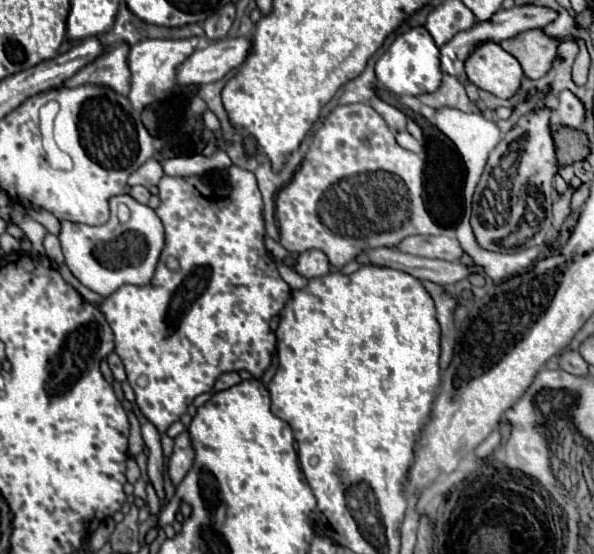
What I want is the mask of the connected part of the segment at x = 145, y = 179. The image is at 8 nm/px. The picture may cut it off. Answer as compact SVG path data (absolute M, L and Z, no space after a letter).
M148 160L148 162L142 164L136 172L132 172L128 184L130 184L130 186L140 184L140 186L152 188L152 186L158 186L158 182L160 182L162 176L164 176L164 172L162 172L160 162L156 162L156 160Z

